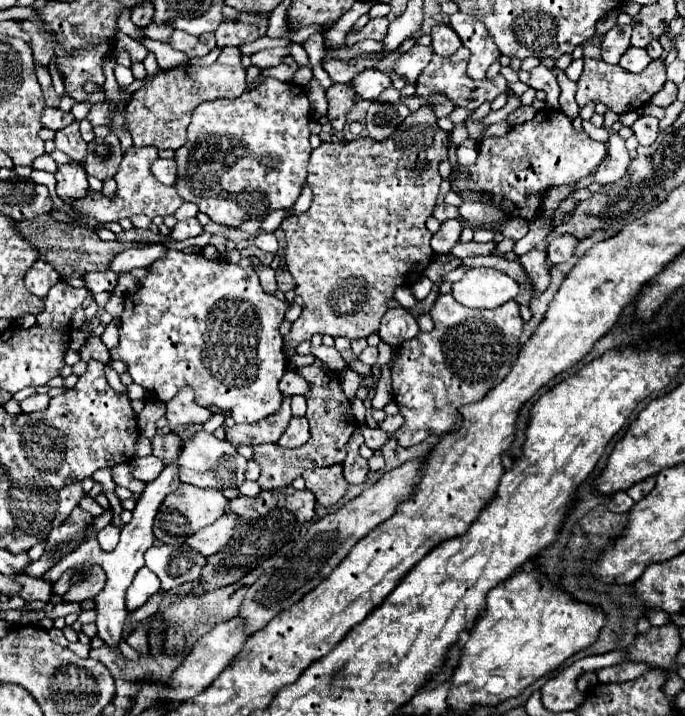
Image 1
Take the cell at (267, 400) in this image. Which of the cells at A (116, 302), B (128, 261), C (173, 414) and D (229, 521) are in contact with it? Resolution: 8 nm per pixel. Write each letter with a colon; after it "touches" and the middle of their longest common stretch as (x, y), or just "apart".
A: touches (122, 309)
B: touches (158, 258)
C: touches (193, 393)
D: apart

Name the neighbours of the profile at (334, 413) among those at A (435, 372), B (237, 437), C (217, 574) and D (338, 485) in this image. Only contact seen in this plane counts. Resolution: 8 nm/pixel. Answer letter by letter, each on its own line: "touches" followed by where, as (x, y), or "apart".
A: apart
B: touches (260, 443)
C: touches (276, 488)
D: touches (321, 466)

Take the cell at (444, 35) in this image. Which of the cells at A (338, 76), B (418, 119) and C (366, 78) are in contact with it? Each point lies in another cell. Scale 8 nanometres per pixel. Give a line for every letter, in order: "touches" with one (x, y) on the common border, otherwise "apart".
A: apart
B: apart
C: apart

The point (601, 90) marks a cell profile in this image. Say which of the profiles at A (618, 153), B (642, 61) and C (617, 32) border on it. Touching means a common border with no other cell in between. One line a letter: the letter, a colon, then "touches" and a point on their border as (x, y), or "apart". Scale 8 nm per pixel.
A: apart
B: touches (634, 72)
C: touches (608, 62)

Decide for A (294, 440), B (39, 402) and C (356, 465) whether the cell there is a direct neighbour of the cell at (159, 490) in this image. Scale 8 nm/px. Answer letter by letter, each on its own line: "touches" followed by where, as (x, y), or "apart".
A: apart
B: apart
C: apart

